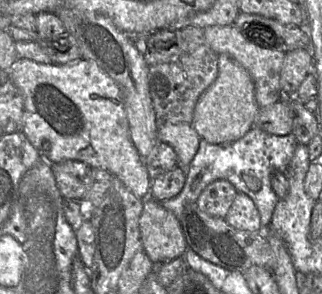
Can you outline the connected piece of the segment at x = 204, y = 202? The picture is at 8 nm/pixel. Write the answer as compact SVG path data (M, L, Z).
M225 179L210 183L197 199L198 207L212 217L224 218L238 191Z

